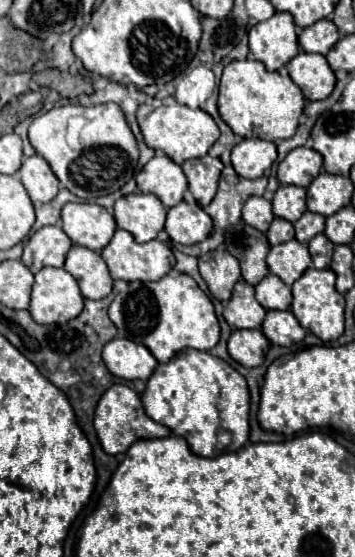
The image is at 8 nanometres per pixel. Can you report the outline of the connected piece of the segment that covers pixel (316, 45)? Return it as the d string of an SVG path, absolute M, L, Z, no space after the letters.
M319 20L299 32L299 46L305 52L317 52L317 54L327 54L331 46L339 40L339 30L331 20Z

